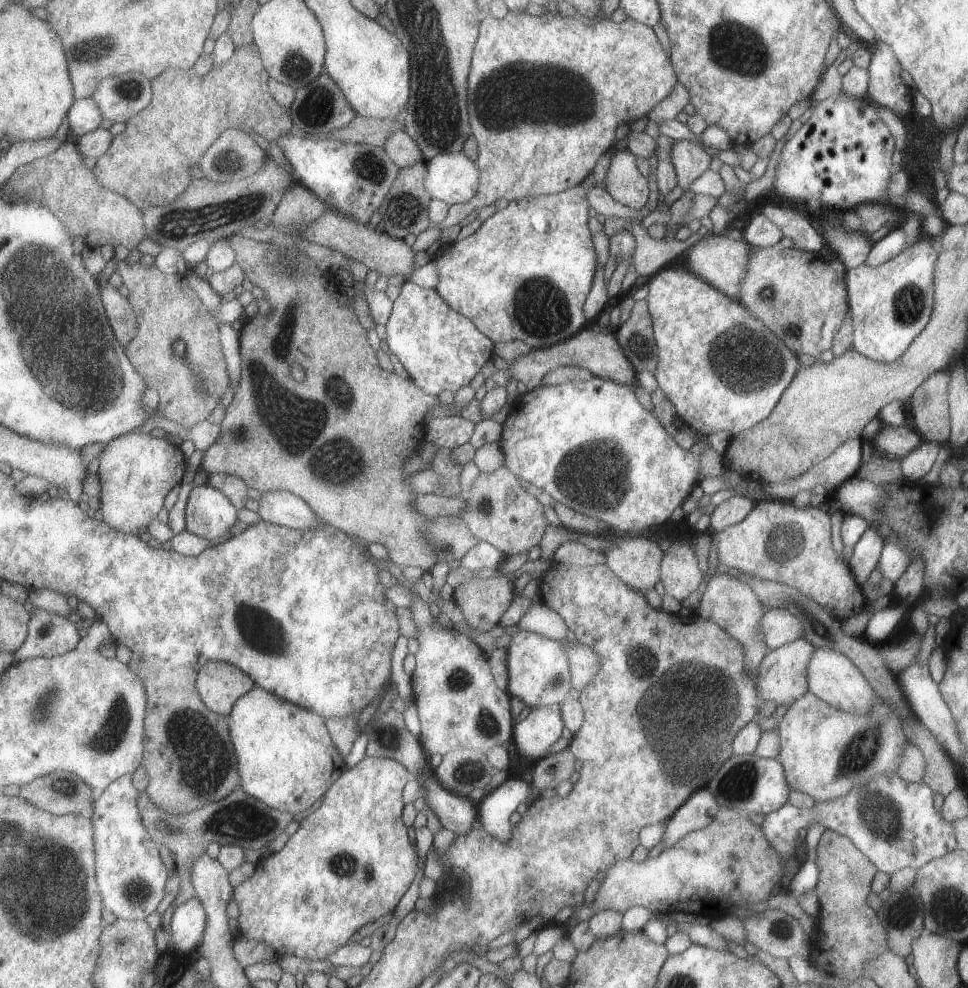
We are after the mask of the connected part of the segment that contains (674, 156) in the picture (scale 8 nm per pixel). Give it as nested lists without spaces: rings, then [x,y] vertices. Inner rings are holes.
[[[678,140],[678,142],[674,142],[674,146],[670,150],[670,160],[672,160],[674,172],[676,172],[677,185],[683,189],[688,188],[696,178],[700,178],[710,168],[712,158],[713,155],[706,152],[706,147],[702,142],[694,142],[694,140]]]

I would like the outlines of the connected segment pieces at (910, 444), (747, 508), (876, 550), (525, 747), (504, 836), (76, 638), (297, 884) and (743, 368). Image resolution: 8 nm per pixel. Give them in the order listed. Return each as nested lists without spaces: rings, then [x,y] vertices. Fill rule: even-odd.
[[[882,425],[882,430],[872,438],[873,448],[890,458],[904,458],[922,444],[922,435],[912,426]]]
[[[735,495],[724,500],[717,506],[711,514],[710,533],[722,532],[725,528],[730,528],[742,522],[754,508],[755,502],[748,496]]]
[[[868,527],[864,531],[862,538],[853,546],[852,558],[850,558],[847,565],[861,587],[876,568],[884,543],[884,540],[876,534],[876,530]]]
[[[563,704],[533,709],[529,717],[517,723],[515,728],[519,754],[528,761],[541,761],[564,736],[566,727]]]
[[[501,777],[494,790],[478,802],[478,818],[483,826],[494,834],[500,842],[510,842],[514,838],[512,814],[522,802],[532,799],[535,784],[528,784],[524,778]]]
[[[37,608],[31,620],[30,636],[16,653],[15,664],[30,658],[59,657],[74,652],[84,635],[77,618]]]
[[[366,756],[355,767],[347,769],[342,778],[330,789],[323,805],[301,822],[300,829],[290,838],[287,845],[281,851],[271,853],[267,860],[259,861],[256,865],[255,875],[235,888],[235,899],[238,900],[242,911],[240,918],[242,934],[250,940],[258,940],[258,942],[265,942],[268,946],[272,946],[281,959],[293,955],[302,959],[326,960],[330,954],[344,948],[360,928],[380,920],[382,916],[386,916],[390,912],[394,913],[398,904],[402,902],[402,898],[406,896],[406,892],[412,888],[420,868],[418,846],[417,844],[414,846],[412,836],[410,836],[410,827],[404,820],[405,806],[408,806],[408,798],[404,798],[404,790],[406,790],[408,782],[414,778],[416,778],[415,775],[408,770],[407,766],[404,766],[404,763],[382,757],[368,758]]]
[[[678,266],[666,267],[664,270],[660,270],[656,276],[651,277],[647,284],[649,293],[646,299],[654,324],[653,333],[656,346],[658,346],[658,366],[656,366],[654,377],[658,382],[658,388],[664,391],[664,394],[668,396],[668,400],[674,405],[677,412],[676,416],[680,417],[686,425],[698,432],[700,436],[706,437],[715,432],[724,432],[724,430],[730,432],[732,436],[737,435],[739,432],[748,430],[768,418],[768,415],[776,408],[776,404],[780,402],[780,398],[786,392],[786,388],[794,380],[794,376],[796,376],[796,372],[798,372],[798,368],[801,365],[798,359],[799,356],[792,352],[770,328],[766,328],[756,316],[752,316],[752,312],[746,306],[742,306],[737,298],[726,296],[726,294],[708,284],[706,280],[702,280],[700,276],[692,274],[691,270],[678,268]]]

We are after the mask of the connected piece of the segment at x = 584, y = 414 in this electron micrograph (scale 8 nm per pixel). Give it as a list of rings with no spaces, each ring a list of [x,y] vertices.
[[[593,376],[587,381],[528,390],[502,418],[506,464],[521,479],[547,491],[557,502],[600,519],[619,534],[662,526],[697,486],[698,456],[678,446],[655,415],[642,407],[631,387],[612,379]]]

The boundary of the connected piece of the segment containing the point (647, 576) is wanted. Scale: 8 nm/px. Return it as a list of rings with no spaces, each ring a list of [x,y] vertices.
[[[620,535],[605,555],[607,565],[634,590],[645,593],[660,582],[663,552],[644,537]]]

